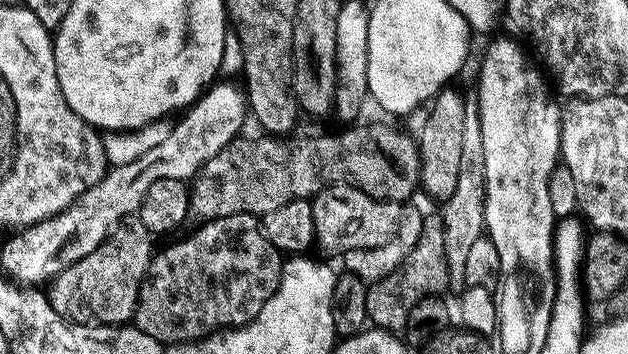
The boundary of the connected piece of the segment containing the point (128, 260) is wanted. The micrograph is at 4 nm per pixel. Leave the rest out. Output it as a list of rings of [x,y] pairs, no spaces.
[[[137,214],[125,216],[121,224],[100,242],[100,246],[92,250],[92,254],[84,254],[80,262],[72,262],[72,266],[68,266],[59,276],[49,281],[48,295],[52,310],[75,324],[93,322],[115,326],[129,325],[138,305],[142,280],[150,268],[150,240],[152,234]]]

